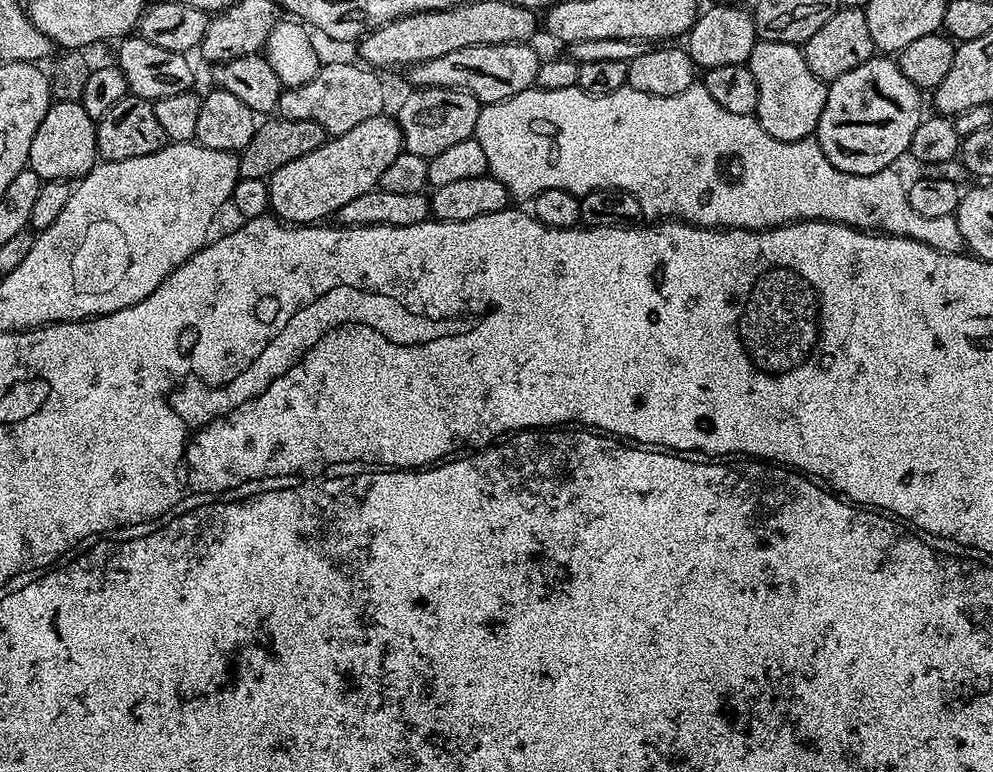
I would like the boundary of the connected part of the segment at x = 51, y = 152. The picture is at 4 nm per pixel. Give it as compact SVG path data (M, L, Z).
M57 100L46 110L34 142L30 142L28 167L38 174L41 181L67 180L79 181L89 170L96 167L98 153L96 150L96 120L86 114L83 104L74 101Z

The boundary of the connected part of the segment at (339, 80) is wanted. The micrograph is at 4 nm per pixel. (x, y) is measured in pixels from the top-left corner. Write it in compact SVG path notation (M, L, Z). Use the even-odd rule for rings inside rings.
M321 63L317 73L304 85L281 91L276 112L286 120L318 122L329 137L346 134L346 130L354 130L361 122L381 115L385 111L384 84L371 67L356 64Z

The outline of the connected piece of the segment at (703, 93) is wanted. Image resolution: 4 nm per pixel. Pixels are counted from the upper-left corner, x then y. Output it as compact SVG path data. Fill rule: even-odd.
M697 82L690 85L682 94L673 96L655 96L654 94L642 94L642 90L634 90L630 87L622 87L614 90L614 94L605 96L591 96L586 94L579 86L567 88L566 90L546 90L545 88L531 87L522 90L522 94L514 94L514 98L506 98L502 102L494 102L481 107L478 114L478 126L475 137L478 146L482 146L486 154L488 172L506 186L509 197L516 196L524 202L531 201L542 190L566 190L575 196L585 196L587 192L593 192L599 188L617 188L626 190L638 198L638 206L642 206L642 214L649 221L656 222L661 218L671 218L685 224L695 224L697 228L746 228L749 232L758 232L766 228L778 228L782 224L794 224L797 220L833 220L835 224L845 224L851 228L858 228L865 232L887 234L890 236L901 236L917 240L923 244L929 244L939 252L965 251L966 245L962 238L962 230L958 230L958 222L955 215L943 216L942 218L925 218L910 206L906 180L896 173L892 168L884 168L878 174L846 174L838 170L826 158L820 141L815 138L806 140L779 140L766 130L762 130L760 121L755 115L730 114L723 106L718 106L714 98L704 89L703 83Z

